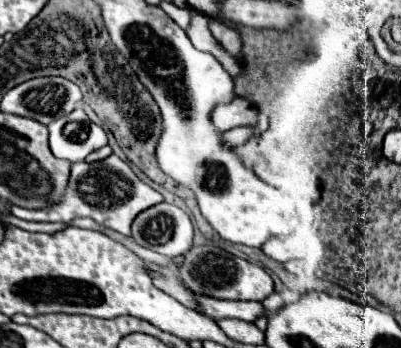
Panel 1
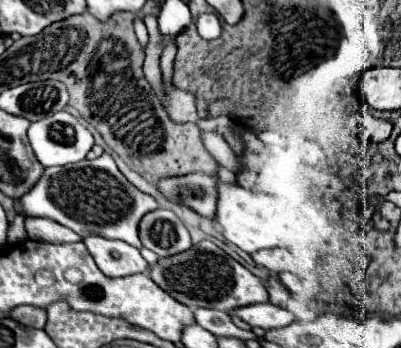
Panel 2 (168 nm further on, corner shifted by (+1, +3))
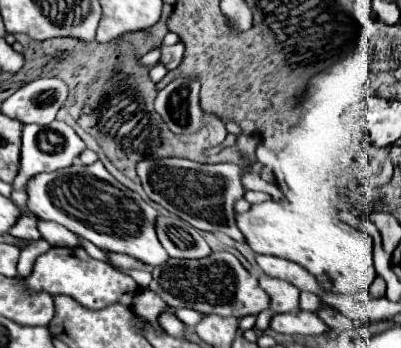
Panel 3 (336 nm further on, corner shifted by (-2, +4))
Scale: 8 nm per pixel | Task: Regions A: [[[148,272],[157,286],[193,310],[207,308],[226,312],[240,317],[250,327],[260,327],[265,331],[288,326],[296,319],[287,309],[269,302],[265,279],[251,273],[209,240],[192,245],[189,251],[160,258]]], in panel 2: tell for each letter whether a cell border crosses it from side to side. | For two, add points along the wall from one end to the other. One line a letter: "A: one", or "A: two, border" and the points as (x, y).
A: two, border (268, 302), (243, 305), (228, 312)

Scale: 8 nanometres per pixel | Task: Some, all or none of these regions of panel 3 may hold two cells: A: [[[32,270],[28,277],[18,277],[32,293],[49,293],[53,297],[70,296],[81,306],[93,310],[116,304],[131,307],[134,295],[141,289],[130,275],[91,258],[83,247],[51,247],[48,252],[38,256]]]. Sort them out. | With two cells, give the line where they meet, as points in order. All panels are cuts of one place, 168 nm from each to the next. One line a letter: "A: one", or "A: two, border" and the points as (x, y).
A: one

